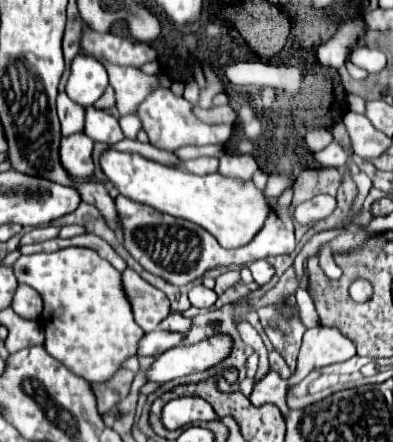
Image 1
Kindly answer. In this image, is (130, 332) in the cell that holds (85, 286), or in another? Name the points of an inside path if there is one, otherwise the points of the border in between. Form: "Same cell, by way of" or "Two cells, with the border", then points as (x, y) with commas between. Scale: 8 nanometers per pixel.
Same cell, by way of (106, 316)

